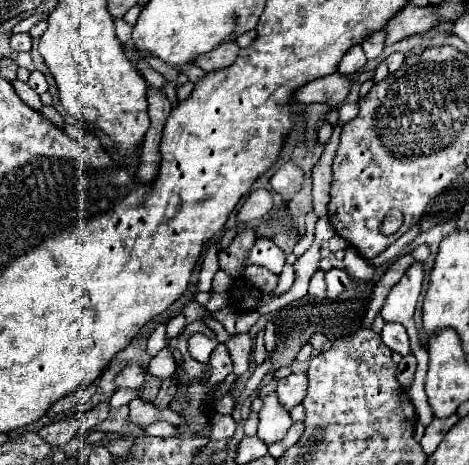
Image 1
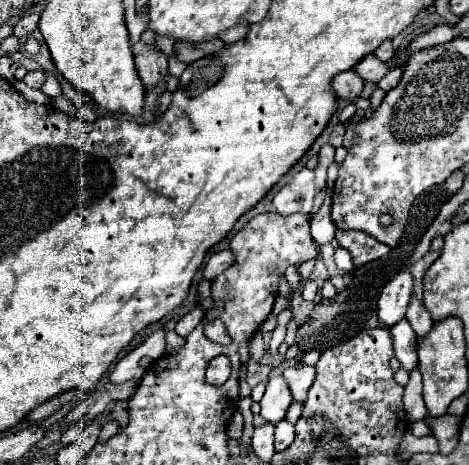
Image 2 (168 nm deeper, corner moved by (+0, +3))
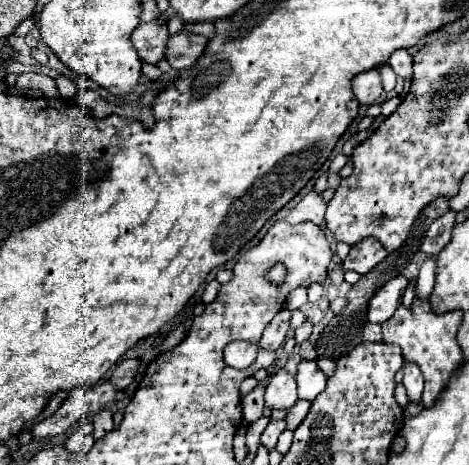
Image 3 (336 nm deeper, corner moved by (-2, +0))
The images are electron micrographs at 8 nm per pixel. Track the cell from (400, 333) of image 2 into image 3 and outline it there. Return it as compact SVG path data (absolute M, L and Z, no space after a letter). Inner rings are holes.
M410 362L404 364L404 380L402 382L406 386L408 398L412 402L420 402L420 394L422 394L422 388L424 388L424 380L422 380L422 370L418 368L418 364L410 364Z

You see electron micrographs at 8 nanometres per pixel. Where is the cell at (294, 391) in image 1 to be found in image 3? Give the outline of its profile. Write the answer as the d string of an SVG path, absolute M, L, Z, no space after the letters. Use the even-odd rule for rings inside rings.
M304 360L298 364L296 382L298 382L298 398L312 402L324 390L326 374L318 370L316 360Z

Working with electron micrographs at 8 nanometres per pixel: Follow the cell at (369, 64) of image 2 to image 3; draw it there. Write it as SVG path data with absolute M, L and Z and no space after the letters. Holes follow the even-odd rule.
M382 64L382 66L378 66L378 72L380 72L380 76L382 76L382 88L384 88L384 92L394 90L394 84L396 84L396 74L394 74L394 70L392 70L388 64Z

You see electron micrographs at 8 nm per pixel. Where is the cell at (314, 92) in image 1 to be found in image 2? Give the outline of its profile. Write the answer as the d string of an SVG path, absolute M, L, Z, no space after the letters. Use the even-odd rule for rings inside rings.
M342 71L334 77L332 87L342 101L356 101L364 89L364 79L356 71Z

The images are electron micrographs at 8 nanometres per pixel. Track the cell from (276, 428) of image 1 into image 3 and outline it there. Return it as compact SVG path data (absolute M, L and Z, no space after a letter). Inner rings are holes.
M278 370L272 378L272 382L266 386L264 402L270 410L288 410L298 400L296 396L296 380L292 374Z

